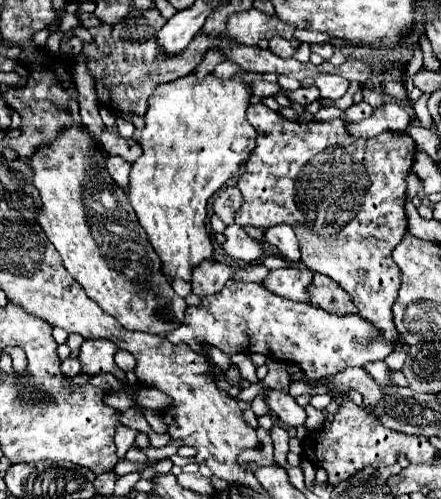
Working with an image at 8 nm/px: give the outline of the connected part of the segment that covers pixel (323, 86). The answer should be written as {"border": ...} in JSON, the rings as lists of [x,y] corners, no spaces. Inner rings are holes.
{"border":[[[319,75],[319,77],[315,79],[315,85],[319,87],[323,99],[335,101],[335,99],[339,99],[339,97],[345,95],[345,91],[347,91],[347,87],[349,87],[349,81],[345,81],[345,79],[339,77],[339,75]]]}

